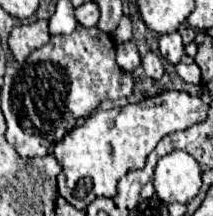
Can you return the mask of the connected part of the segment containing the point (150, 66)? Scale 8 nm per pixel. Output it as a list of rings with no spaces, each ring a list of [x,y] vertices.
[[[146,53],[146,55],[142,57],[142,67],[144,67],[146,75],[152,77],[152,79],[160,79],[162,73],[164,73],[164,67],[162,67],[160,57],[154,55],[154,53]]]

